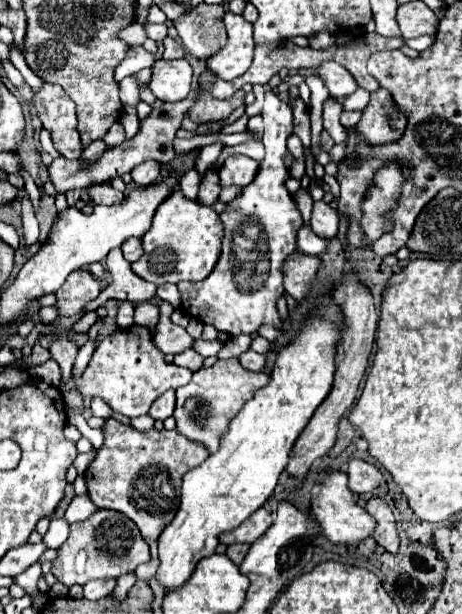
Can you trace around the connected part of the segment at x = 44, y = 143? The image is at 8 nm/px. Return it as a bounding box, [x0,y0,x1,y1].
[39,130,60,159]

